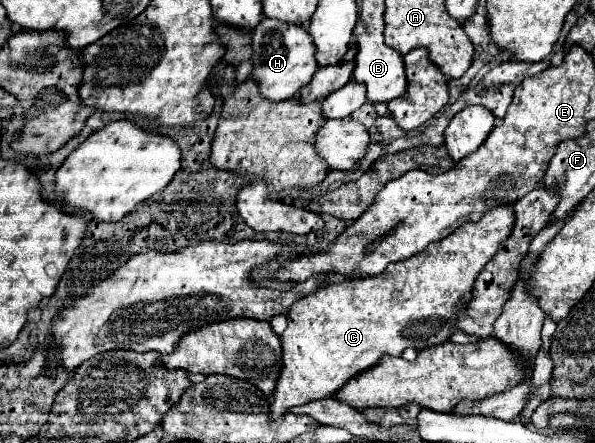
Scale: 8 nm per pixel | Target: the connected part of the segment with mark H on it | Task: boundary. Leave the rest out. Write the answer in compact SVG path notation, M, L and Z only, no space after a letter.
M263 19L251 33L251 47L253 47L253 71L251 79L257 81L259 93L269 103L287 101L297 95L297 91L307 85L317 71L315 49L311 43L309 33L301 25L281 23L275 19Z

